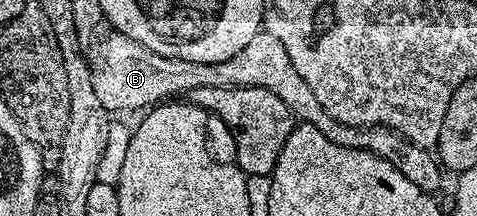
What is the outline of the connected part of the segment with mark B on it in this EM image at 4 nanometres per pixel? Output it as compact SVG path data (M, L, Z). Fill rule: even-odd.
M99 30L94 33L94 36L96 36L95 41L91 44L91 52L89 48L89 63L91 65L93 91L97 93L101 106L105 106L105 110L109 114L116 114L115 112L135 112L138 108L147 110L156 104L170 101L172 98L184 97L193 90L201 90L201 86L260 88L261 90L269 90L273 94L277 94L277 98L281 98L281 102L285 102L285 106L289 106L289 110L296 121L317 126L317 130L321 130L321 134L325 134L325 138L329 138L329 142L337 142L337 146L349 146L357 150L372 152L389 162L393 162L393 166L397 166L397 170L401 170L401 174L405 174L405 178L409 178L409 182L413 182L413 186L417 186L426 192L438 193L438 188L443 184L443 176L445 177L444 169L441 167L438 159L428 149L409 142L404 136L388 128L357 128L353 125L345 125L343 122L333 118L325 110L325 107L317 102L316 95L305 84L305 79L297 74L293 62L290 61L289 54L286 53L285 46L273 34L267 31L260 30L248 42L245 50L240 50L238 54L233 54L233 58L225 58L225 62L185 62L183 58L165 58L165 54L157 54L157 50L149 50L149 46L141 46L141 42L133 42L125 34L114 30L103 31Z

